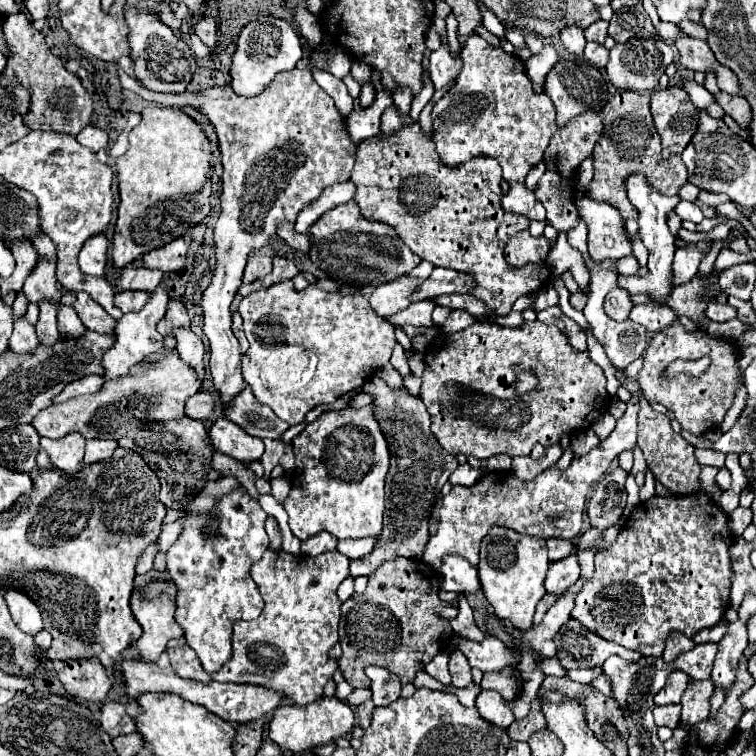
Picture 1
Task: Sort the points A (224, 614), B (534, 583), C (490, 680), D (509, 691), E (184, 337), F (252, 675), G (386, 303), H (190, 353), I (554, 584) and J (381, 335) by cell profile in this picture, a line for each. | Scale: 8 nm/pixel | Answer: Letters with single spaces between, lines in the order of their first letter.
A
B
C D
E H
F
G
I
J

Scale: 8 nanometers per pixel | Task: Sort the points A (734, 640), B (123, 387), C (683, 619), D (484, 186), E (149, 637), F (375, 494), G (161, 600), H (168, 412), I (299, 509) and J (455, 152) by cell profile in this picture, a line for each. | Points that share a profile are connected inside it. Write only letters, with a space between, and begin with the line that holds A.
A
B H
C
D
E G
F I
J

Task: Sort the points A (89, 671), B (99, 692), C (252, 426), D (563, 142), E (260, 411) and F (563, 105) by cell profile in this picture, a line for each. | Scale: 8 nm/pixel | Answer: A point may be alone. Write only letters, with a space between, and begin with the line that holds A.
A B
C E
D
F

